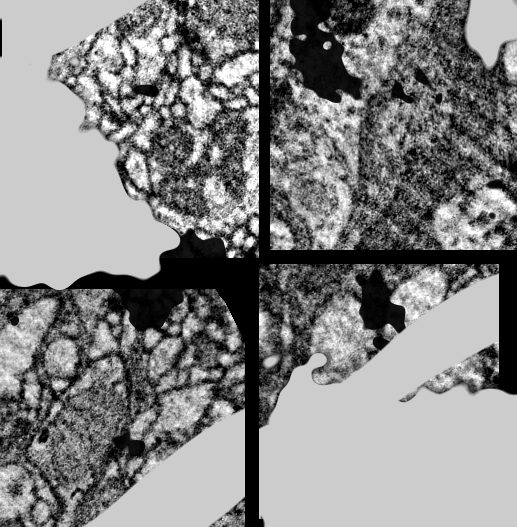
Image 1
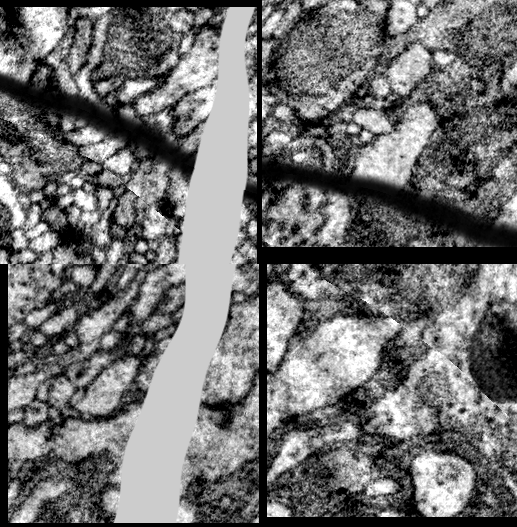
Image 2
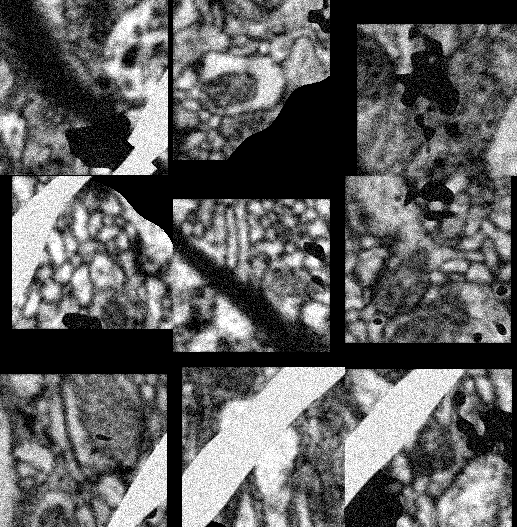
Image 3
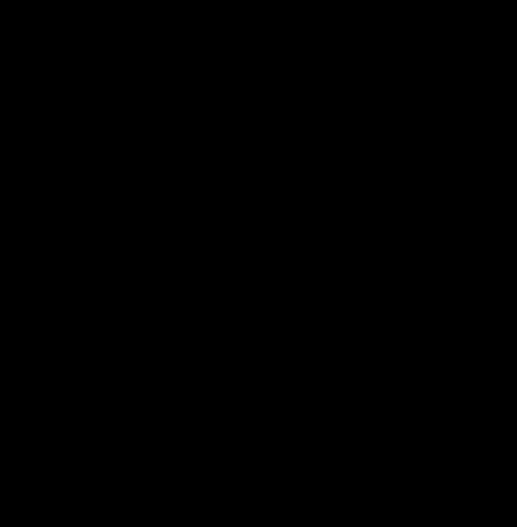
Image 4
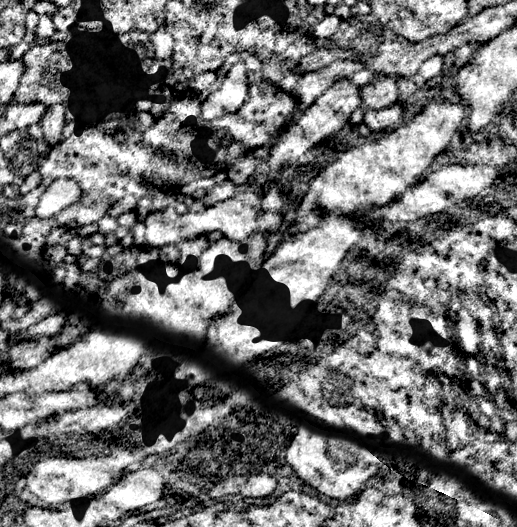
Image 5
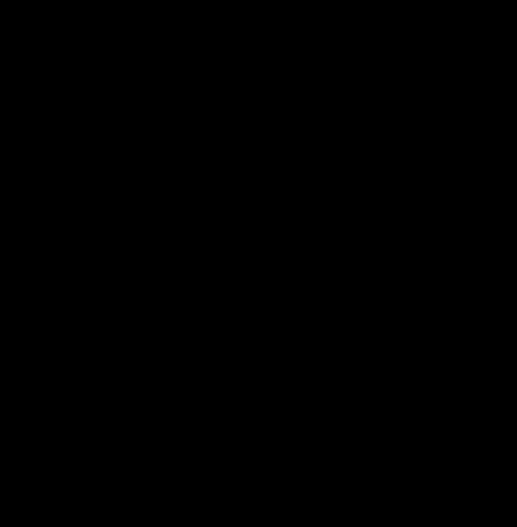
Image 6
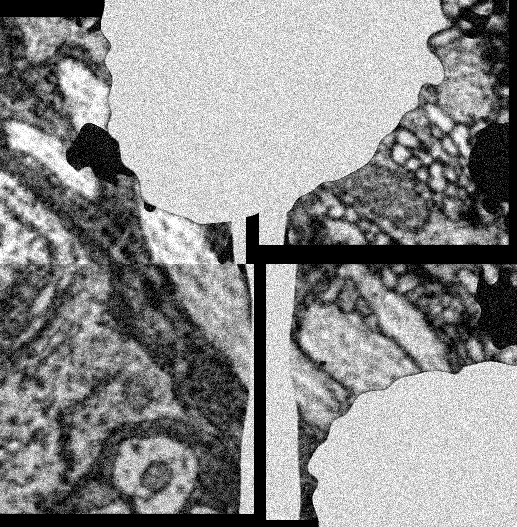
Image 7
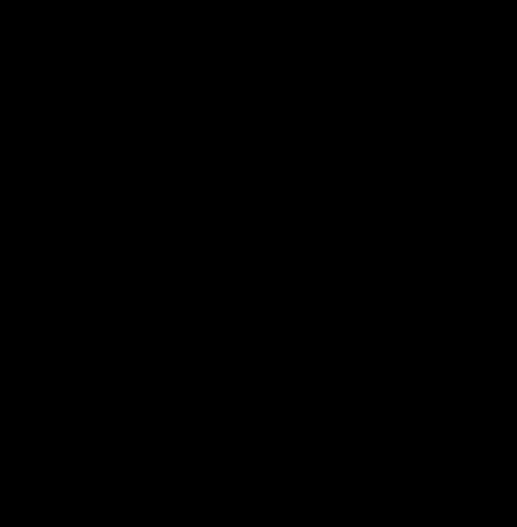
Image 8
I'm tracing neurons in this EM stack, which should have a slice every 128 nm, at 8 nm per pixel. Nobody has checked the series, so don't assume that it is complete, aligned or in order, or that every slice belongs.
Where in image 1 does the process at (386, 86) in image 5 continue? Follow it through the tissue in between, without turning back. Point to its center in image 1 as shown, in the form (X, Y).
(60, 356)

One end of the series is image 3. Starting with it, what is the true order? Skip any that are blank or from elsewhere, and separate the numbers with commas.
3, 2, 1, 7, 5

